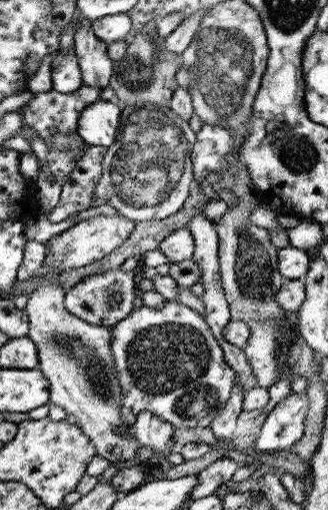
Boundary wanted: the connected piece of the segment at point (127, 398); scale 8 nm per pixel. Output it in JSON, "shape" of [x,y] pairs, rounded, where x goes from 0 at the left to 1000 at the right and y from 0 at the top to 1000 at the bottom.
{"shape":[[[518,588],[482,606],[433,598],[335,641],[335,647],[335,686],[369,761],[366,812],[378,831],[399,835],[415,812],[445,804],[527,837],[622,839],[677,806],[716,755],[713,731],[683,710],[677,684],[616,618],[552,598],[540,588]]]}

